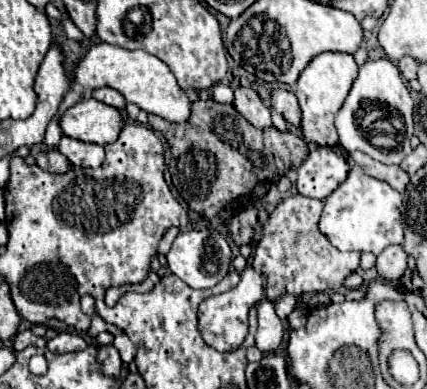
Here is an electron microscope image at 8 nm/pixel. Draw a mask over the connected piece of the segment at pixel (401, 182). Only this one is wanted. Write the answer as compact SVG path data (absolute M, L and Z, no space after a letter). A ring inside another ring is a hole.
M359 153L357 157L351 155L351 159L355 161L355 165L361 165L367 175L389 183L389 185L391 185L395 191L399 191L399 193L405 191L405 187L407 187L407 183L409 183L409 175L407 175L399 165L379 163L379 161L371 159L371 157L365 155L365 153Z

